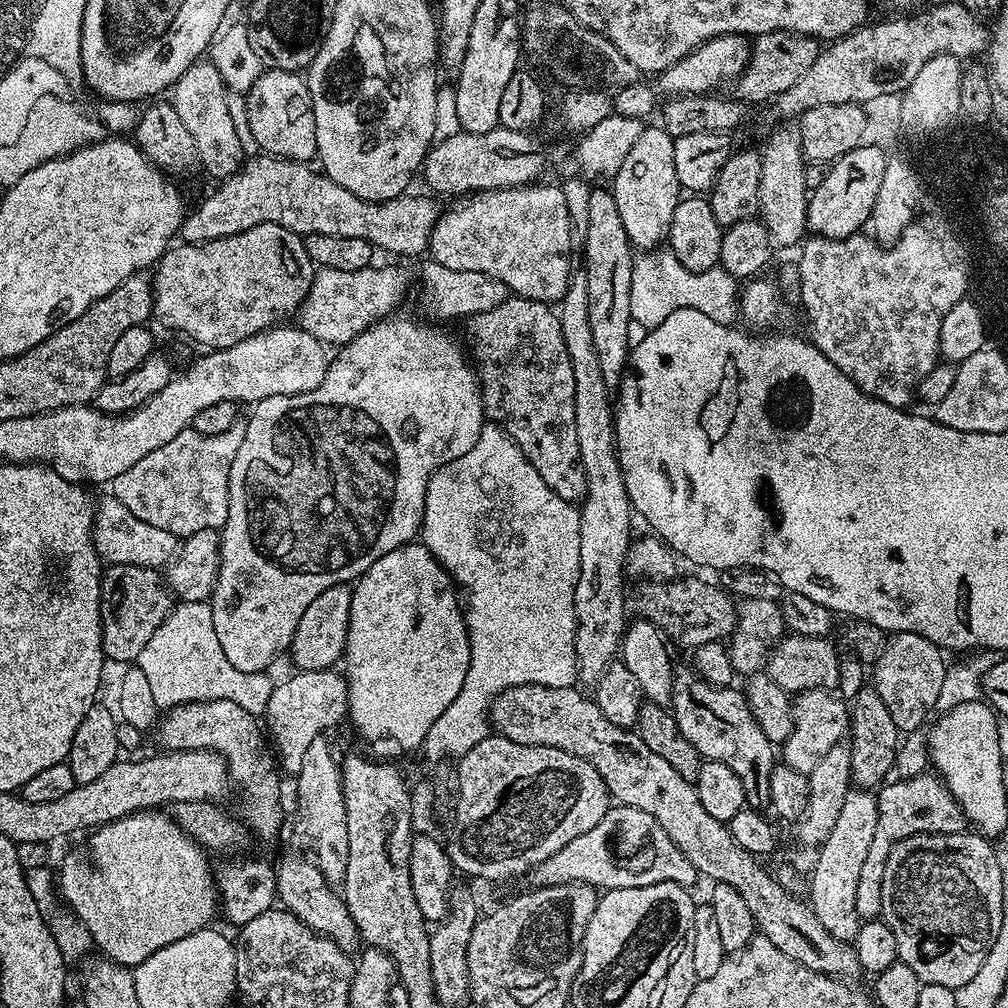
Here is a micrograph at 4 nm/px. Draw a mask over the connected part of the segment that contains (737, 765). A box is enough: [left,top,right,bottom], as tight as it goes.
[672,667,778,810]

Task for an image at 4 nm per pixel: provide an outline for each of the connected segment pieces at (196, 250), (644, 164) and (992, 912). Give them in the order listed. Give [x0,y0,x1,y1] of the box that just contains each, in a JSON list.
[[151,224,314,349],[610,126,682,250],[880,830,1006,990]]

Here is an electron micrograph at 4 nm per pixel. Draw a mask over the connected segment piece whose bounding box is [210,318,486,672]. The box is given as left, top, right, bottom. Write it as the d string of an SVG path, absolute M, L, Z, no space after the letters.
M385 318L376 321L372 327L367 328L362 334L358 334L358 338L354 338L348 344L343 345L339 349L337 356L331 357L326 374L322 378L322 382L318 386L314 386L314 390L303 392L302 394L294 394L293 396L271 396L265 400L255 401L252 417L246 420L246 438L242 438L242 447L238 450L238 458L234 458L234 466L230 466L230 482L228 483L228 517L224 523L224 527L219 529L220 533L220 570L216 585L210 597L212 606L212 617L214 618L214 631L218 633L218 642L222 642L222 654L226 654L226 658L230 662L230 666L234 666L243 672L264 672L267 664L275 658L279 652L284 652L292 644L292 660L296 663L295 667L302 672L310 670L322 670L323 668L332 668L341 663L344 655L344 647L346 646L346 634L348 633L348 623L350 622L350 602L352 601L352 588L344 583L355 581L368 567L374 562L378 562L378 558L382 558L382 554L390 554L390 550L394 550L399 544L411 544L417 539L420 523L424 517L424 503L426 502L426 490L428 483L434 472L437 472L444 464L454 462L454 458L462 458L462 454L466 454L466 450L470 450L470 446L474 446L474 442L478 442L478 434L484 428L486 417L484 415L484 407L482 406L482 398L480 397L480 381L477 380L473 365L470 363L469 357L462 351L461 345L451 340L446 333L440 328L435 328L432 324L423 324L420 320L396 320L397 318Z

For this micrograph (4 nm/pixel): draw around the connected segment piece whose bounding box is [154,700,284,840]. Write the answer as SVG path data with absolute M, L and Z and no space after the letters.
M195 700L167 709L159 717L154 733L161 749L185 752L191 748L207 748L209 752L216 752L222 757L228 765L231 783L235 787L237 784L244 795L243 823L248 823L262 839L272 840L284 824L284 808L280 805L281 773L261 725L259 728L256 724L259 724L257 717L238 706L238 702Z

